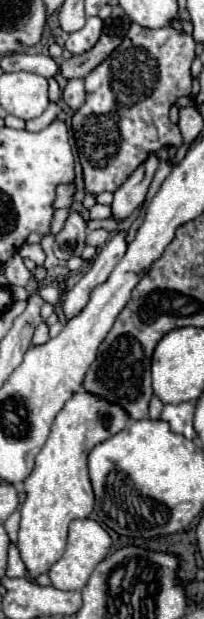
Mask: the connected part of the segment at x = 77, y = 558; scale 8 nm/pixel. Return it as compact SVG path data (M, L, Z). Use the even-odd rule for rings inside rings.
M83 518L83 520L73 520L69 524L69 540L67 540L67 550L63 554L63 558L59 562L55 562L49 570L49 578L51 584L59 590L81 590L91 572L95 570L95 566L107 556L111 546L111 538L109 534L91 518Z

